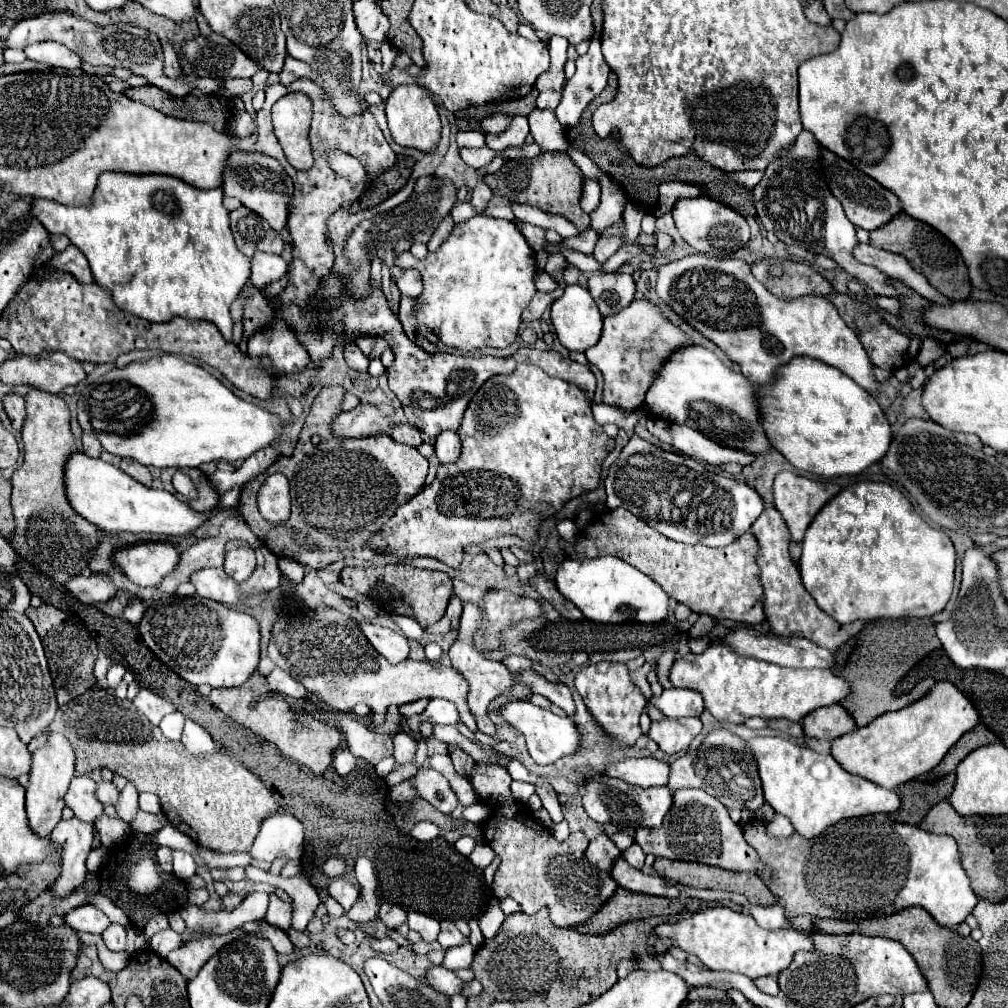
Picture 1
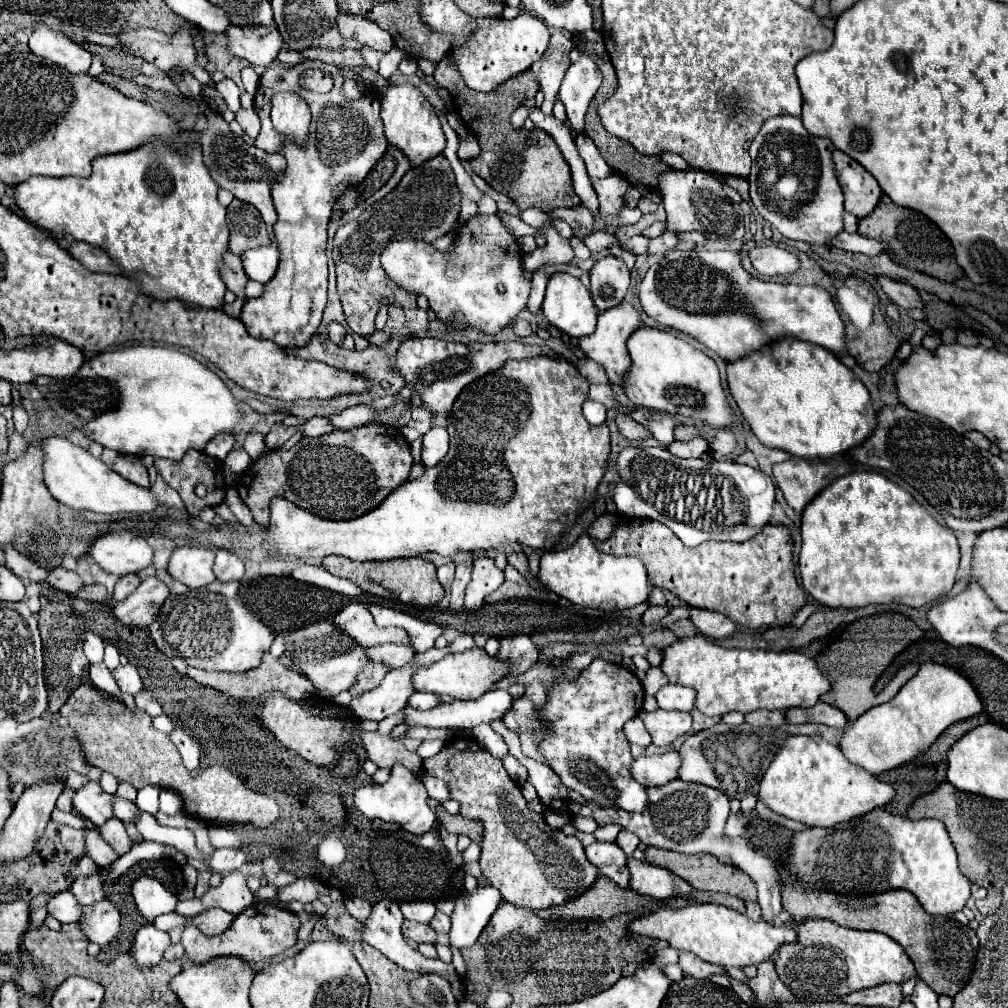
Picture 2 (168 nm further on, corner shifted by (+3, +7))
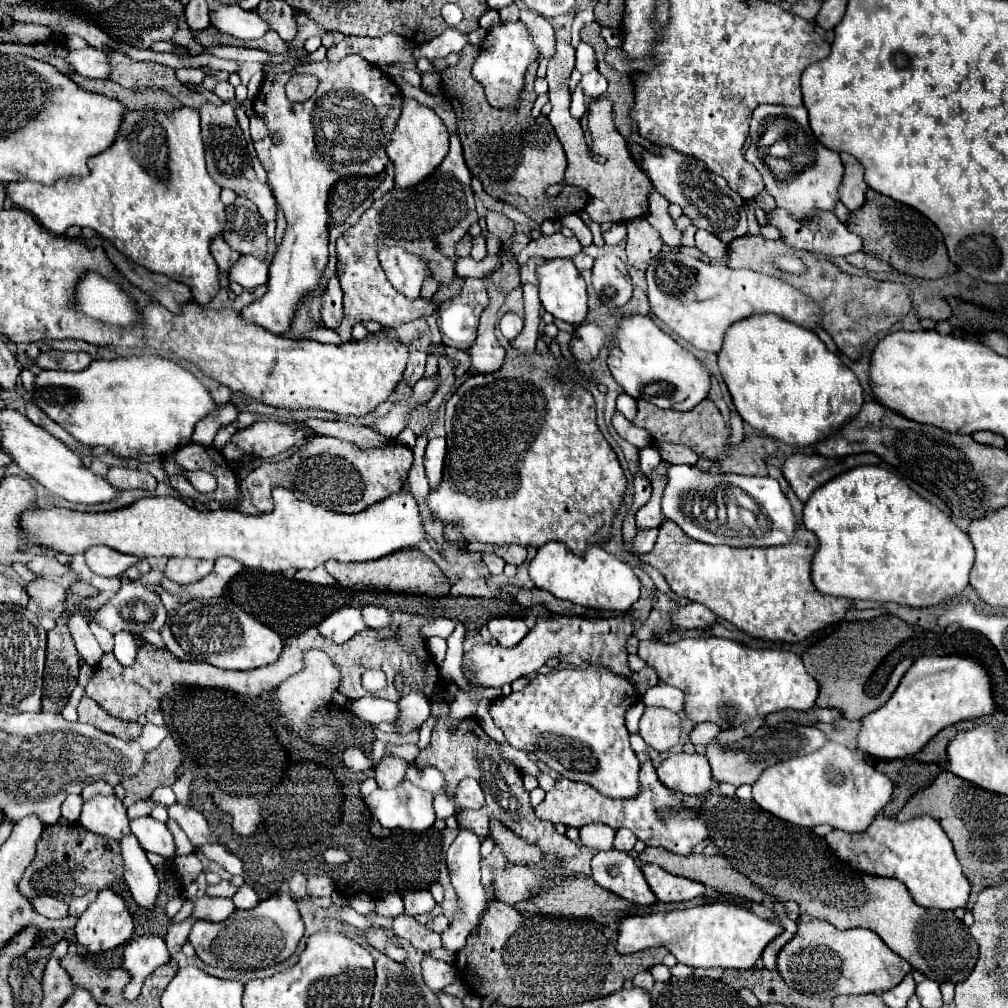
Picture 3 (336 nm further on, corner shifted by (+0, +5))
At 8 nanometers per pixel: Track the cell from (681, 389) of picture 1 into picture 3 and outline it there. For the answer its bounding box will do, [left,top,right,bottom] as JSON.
[607,314,709,412]

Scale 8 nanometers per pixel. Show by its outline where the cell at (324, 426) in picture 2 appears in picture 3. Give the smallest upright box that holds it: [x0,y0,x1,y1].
[231,420,311,458]

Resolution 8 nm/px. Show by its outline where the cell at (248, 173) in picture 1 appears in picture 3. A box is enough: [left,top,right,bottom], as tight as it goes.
[199,102,275,222]

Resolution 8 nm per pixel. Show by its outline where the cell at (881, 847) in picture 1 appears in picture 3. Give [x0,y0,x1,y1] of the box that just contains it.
[825,814,971,910]

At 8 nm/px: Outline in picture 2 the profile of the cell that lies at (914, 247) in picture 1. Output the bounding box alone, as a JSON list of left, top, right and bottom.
[858,196,964,284]

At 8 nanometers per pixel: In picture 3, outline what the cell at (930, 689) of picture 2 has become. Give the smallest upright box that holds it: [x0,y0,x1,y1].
[859,656,995,758]

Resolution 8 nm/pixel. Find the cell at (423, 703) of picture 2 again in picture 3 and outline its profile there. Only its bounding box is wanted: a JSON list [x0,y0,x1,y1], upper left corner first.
[397,692,429,732]

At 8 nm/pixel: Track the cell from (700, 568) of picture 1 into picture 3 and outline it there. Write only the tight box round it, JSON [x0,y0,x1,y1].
[641,520,853,642]

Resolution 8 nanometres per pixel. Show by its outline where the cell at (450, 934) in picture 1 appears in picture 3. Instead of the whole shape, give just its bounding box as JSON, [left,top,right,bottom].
[425,914,449,932]

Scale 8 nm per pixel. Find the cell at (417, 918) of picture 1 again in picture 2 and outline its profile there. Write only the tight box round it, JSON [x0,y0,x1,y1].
[400,902,436,924]

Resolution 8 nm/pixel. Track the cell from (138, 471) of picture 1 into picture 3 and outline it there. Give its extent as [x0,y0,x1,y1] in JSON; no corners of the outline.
[107,468,157,490]

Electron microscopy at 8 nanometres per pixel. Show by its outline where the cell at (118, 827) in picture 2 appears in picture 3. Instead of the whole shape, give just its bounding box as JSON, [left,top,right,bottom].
[121,834,159,908]

